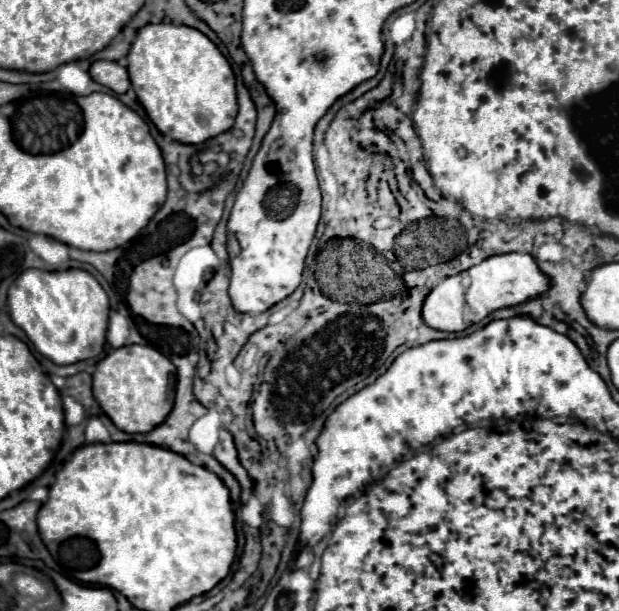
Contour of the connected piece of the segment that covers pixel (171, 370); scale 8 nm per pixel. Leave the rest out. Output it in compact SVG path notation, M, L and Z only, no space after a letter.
M126 345L108 353L94 371L92 391L112 423L126 433L148 433L172 411L176 367L154 347Z

